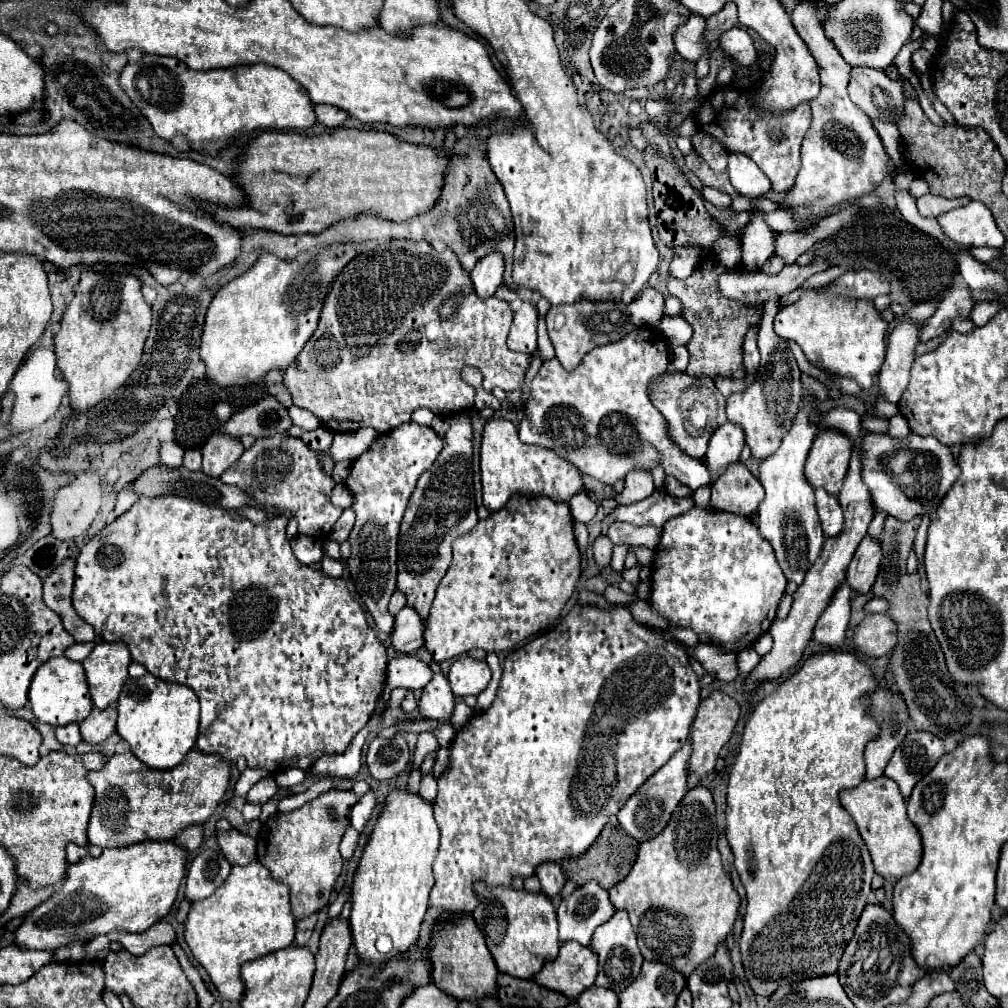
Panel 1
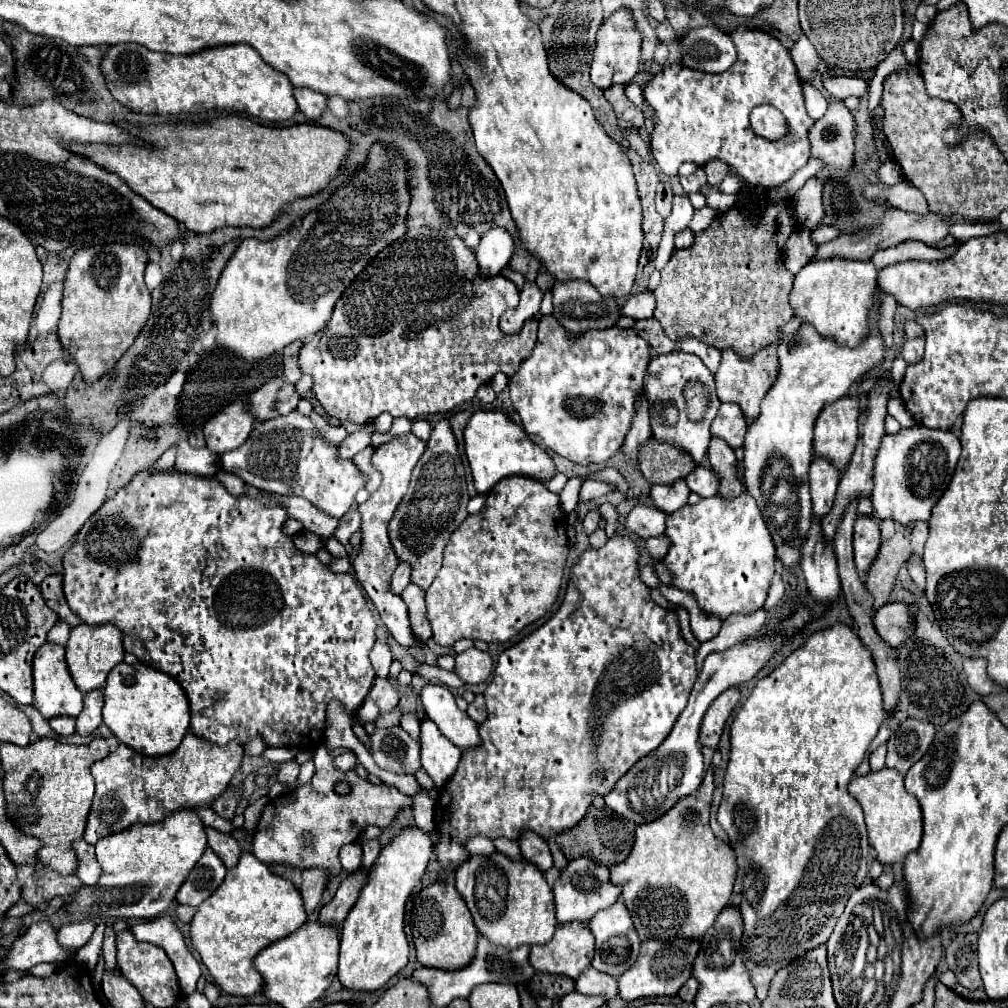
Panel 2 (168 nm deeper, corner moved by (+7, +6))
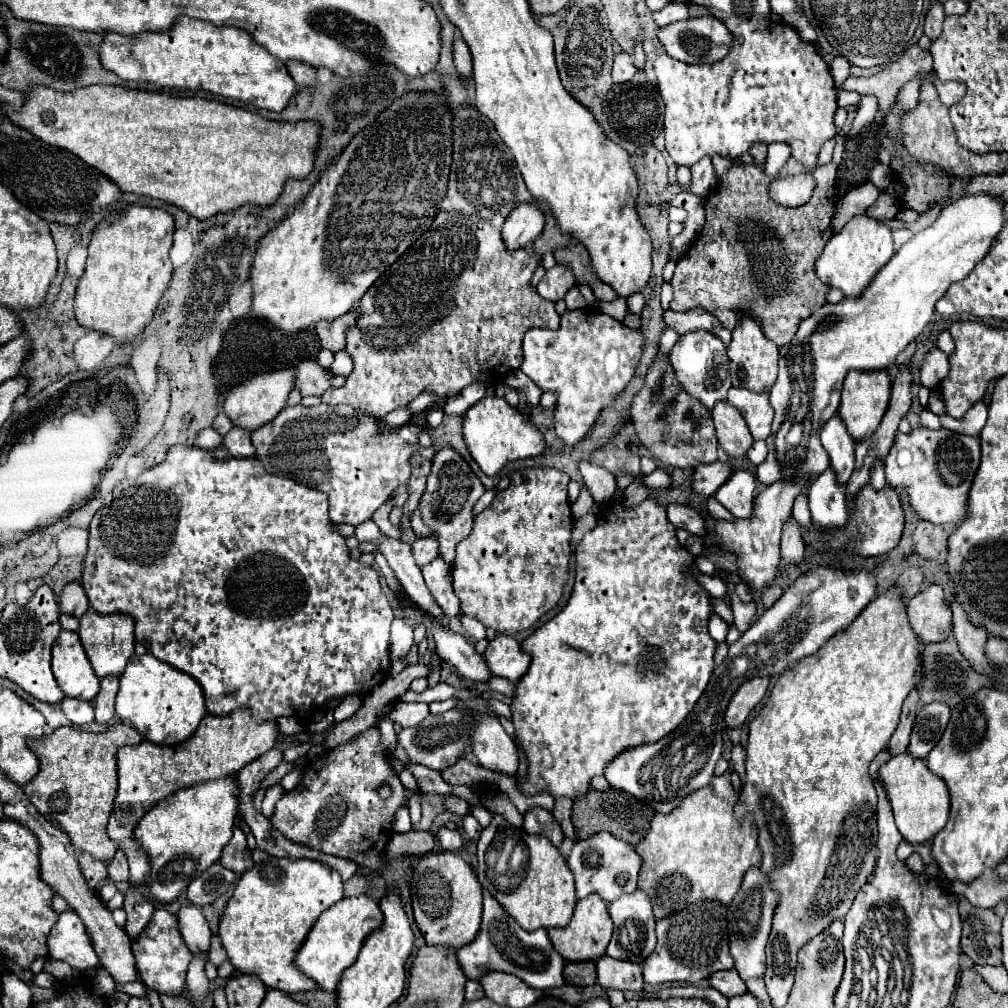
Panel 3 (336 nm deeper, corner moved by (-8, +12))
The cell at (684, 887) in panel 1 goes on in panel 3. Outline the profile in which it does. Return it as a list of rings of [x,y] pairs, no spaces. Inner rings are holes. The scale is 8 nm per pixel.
[[[724,773],[722,777],[714,777],[704,791],[688,795],[672,813],[654,815],[648,835],[636,845],[636,853],[642,857],[638,889],[650,897],[656,921],[700,901],[730,905],[740,891],[744,873],[752,865],[760,865],[762,853],[756,843],[756,825],[752,819],[736,821],[732,817],[736,801],[738,793],[732,789],[730,775]]]

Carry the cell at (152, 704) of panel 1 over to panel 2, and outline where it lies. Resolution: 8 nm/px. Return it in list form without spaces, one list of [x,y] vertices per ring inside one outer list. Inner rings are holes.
[[[119,663],[107,677],[103,723],[115,737],[141,755],[167,755],[175,751],[189,731],[189,701],[173,677],[143,663]]]

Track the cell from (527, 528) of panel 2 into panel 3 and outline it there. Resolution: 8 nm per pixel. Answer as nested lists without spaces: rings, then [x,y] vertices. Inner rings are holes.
[[[548,467],[520,469],[520,471],[510,475],[510,487],[500,491],[496,495],[496,499],[492,501],[492,505],[476,515],[476,523],[474,523],[472,533],[458,543],[456,563],[452,567],[452,587],[454,587],[456,597],[460,599],[462,615],[474,617],[480,623],[484,623],[484,627],[492,627],[498,633],[516,635],[516,633],[520,633],[524,629],[530,629],[544,613],[548,613],[550,609],[554,609],[558,605],[558,601],[562,599],[562,593],[564,593],[564,585],[568,581],[568,565],[570,565],[570,553],[572,553],[572,511],[570,511],[570,501],[568,501],[568,495],[566,495],[568,481],[570,481],[570,477],[566,473],[562,473],[562,471],[558,471],[558,469],[548,469]]]

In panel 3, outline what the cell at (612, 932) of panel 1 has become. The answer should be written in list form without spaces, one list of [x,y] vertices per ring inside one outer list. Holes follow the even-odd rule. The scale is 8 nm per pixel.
[[[636,891],[632,895],[624,895],[608,905],[608,913],[614,921],[614,935],[606,949],[606,953],[620,961],[632,961],[642,963],[656,947],[656,921],[652,915],[652,905],[648,903],[648,897],[642,895],[642,891]]]

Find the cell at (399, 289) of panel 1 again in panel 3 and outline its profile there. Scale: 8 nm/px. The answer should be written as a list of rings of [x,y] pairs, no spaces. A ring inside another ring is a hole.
[[[438,213],[430,229],[360,299],[358,317],[354,327],[346,331],[344,347],[344,351],[350,351],[354,369],[343,387],[324,392],[322,402],[344,403],[382,419],[424,391],[444,401],[472,383],[502,383],[522,363],[524,333],[534,327],[556,329],[560,325],[554,305],[540,299],[538,291],[530,285],[538,263],[540,257],[528,257],[526,249],[506,251],[500,231],[492,229],[488,221],[474,221],[458,213]]]

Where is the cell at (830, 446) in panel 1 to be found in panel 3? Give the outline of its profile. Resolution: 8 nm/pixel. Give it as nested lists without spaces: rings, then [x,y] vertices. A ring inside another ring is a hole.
[[[850,371],[844,379],[844,389],[842,389],[842,401],[840,401],[840,419],[846,427],[846,431],[850,433],[850,437],[860,443],[862,439],[870,437],[876,427],[880,425],[880,419],[888,407],[888,399],[890,399],[890,379],[886,371],[870,371],[870,373],[862,373],[862,371]]]

